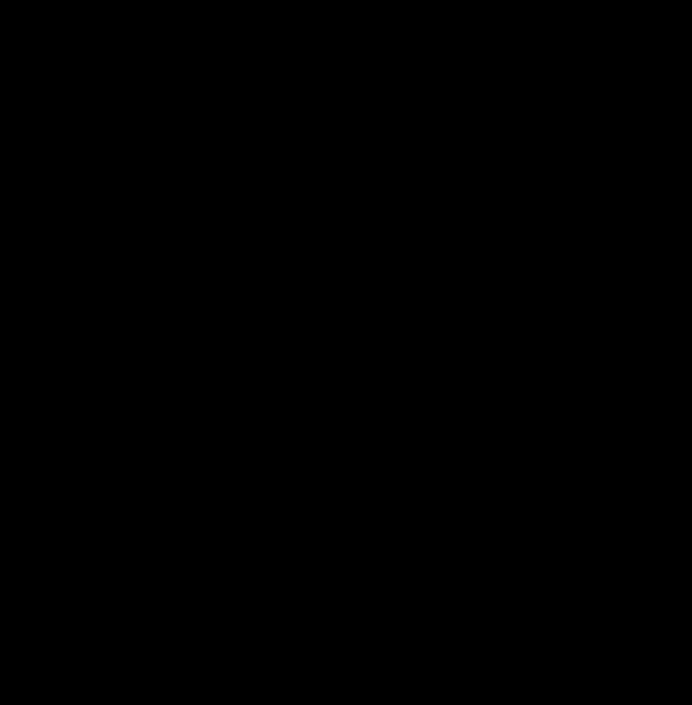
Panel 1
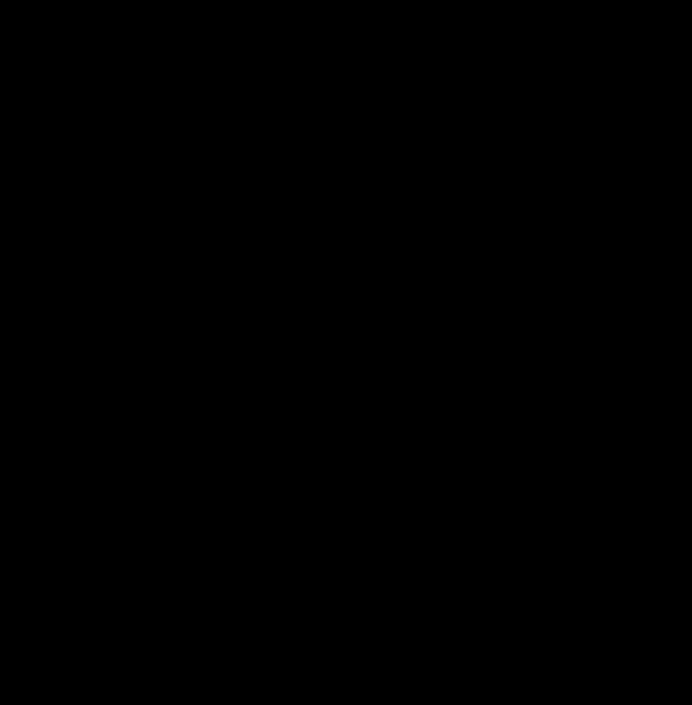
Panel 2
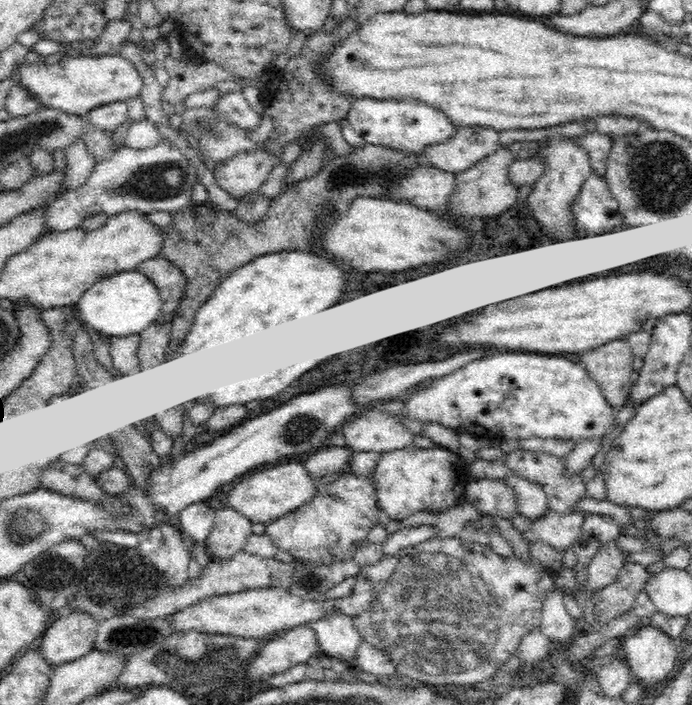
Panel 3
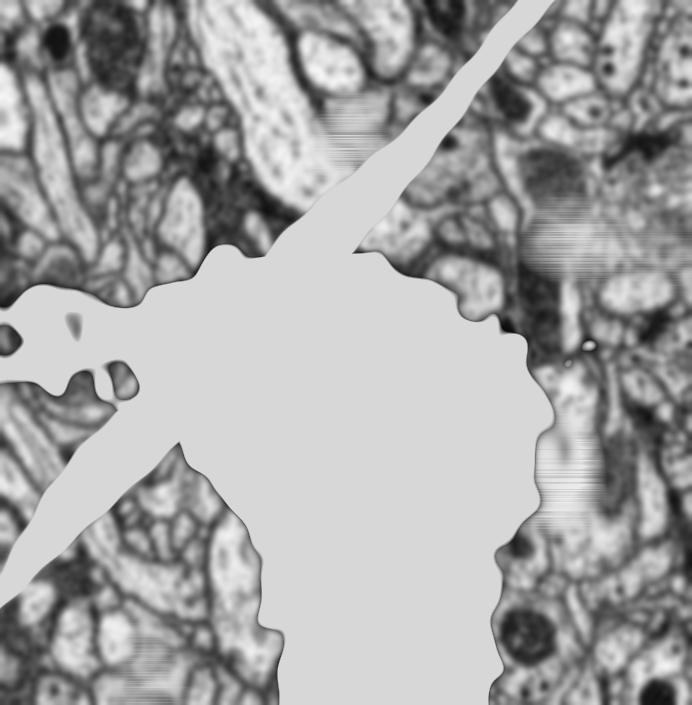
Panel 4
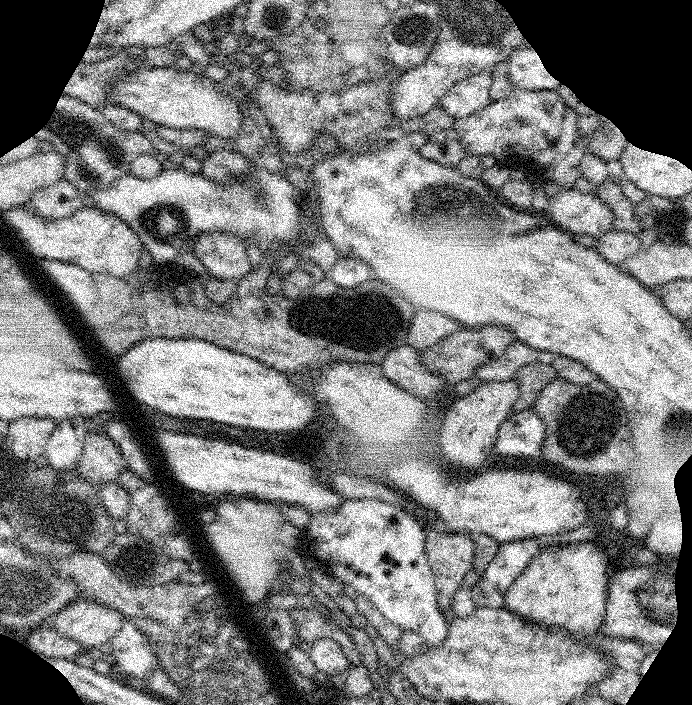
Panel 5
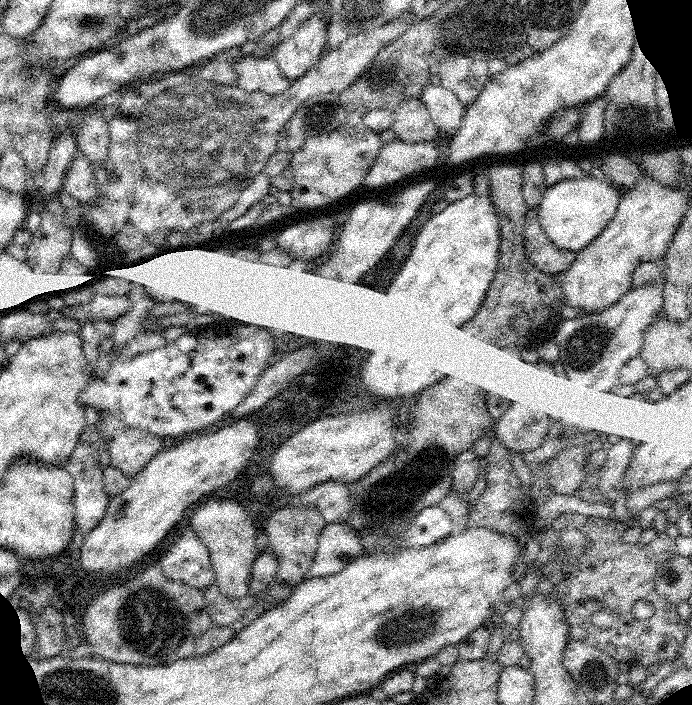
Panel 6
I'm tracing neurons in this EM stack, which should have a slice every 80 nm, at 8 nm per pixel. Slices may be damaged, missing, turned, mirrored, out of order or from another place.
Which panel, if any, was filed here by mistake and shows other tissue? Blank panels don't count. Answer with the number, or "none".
none

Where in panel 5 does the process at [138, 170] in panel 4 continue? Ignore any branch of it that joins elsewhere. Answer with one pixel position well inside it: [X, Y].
[101, 463]

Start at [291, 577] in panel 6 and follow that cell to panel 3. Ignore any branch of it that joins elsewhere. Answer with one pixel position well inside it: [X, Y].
[486, 189]

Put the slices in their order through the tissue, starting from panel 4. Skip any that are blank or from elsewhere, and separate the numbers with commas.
4, 3, 6, 5

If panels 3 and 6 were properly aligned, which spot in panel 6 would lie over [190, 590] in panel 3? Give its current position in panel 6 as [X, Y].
[421, 44]

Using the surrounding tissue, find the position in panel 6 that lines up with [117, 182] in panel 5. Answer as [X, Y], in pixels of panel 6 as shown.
[633, 336]

